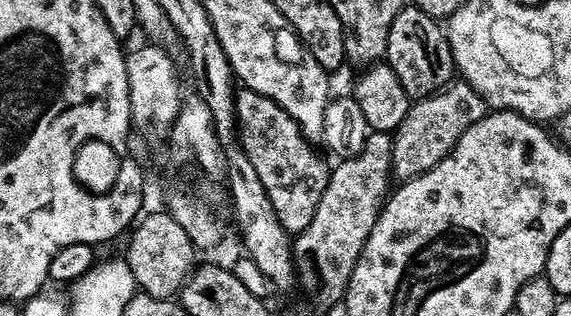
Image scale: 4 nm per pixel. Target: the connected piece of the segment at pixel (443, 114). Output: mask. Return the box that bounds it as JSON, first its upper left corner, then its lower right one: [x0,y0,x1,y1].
[391,78,486,181]

